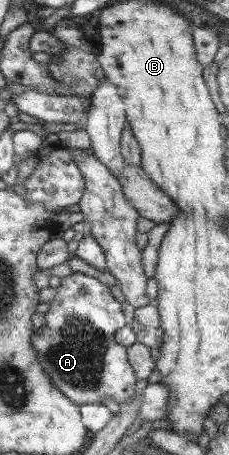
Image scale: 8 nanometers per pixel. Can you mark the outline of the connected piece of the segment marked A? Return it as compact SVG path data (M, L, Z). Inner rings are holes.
M72 273L60 281L56 295L48 302L48 310L43 314L45 323L37 329L31 345L39 355L39 363L60 393L65 394L76 405L99 403L102 399L112 399L117 404L129 401L135 395L136 376L127 360L127 349L114 342L114 333L126 326L120 305L110 297L108 287L92 277Z

